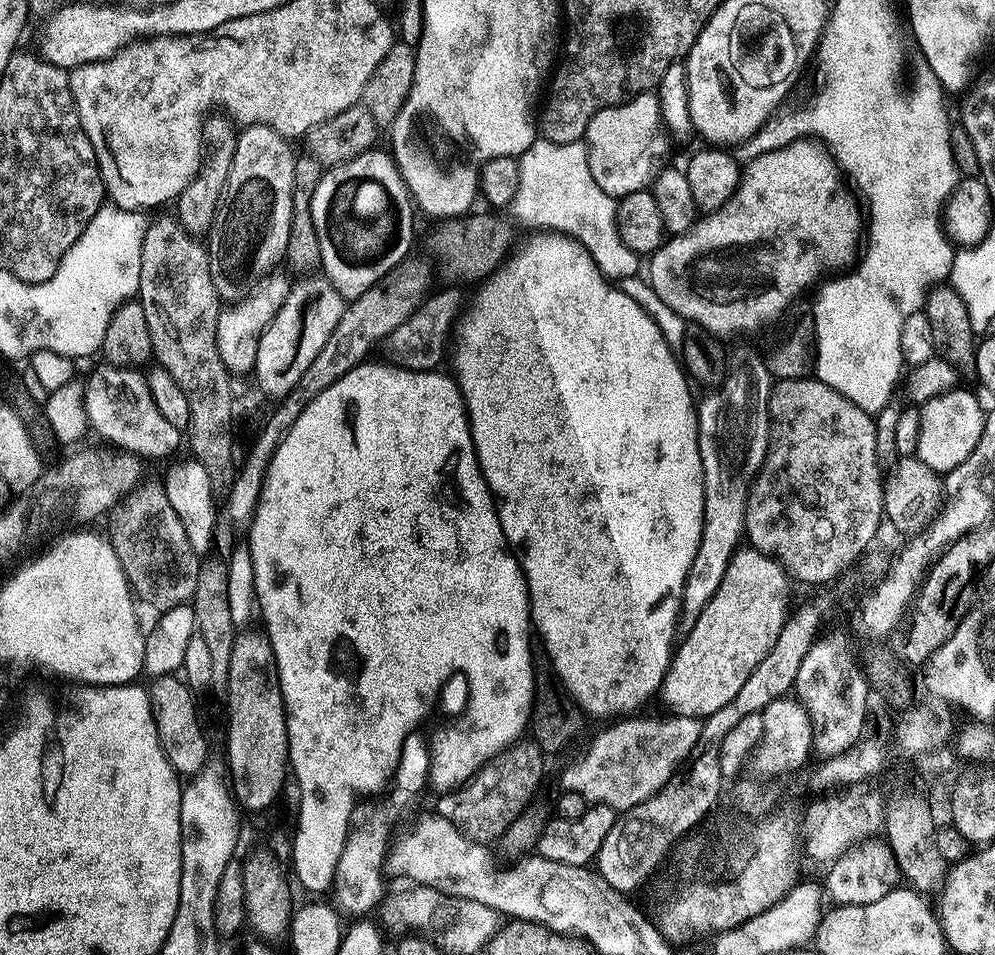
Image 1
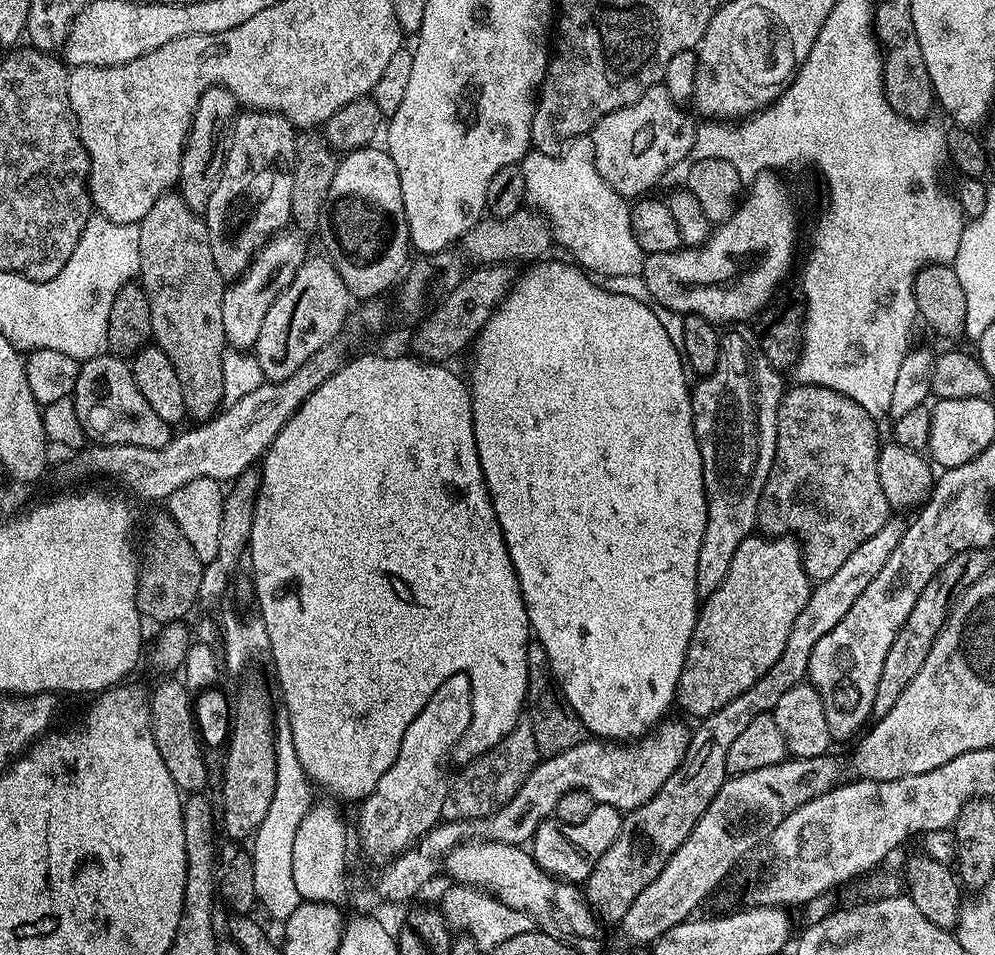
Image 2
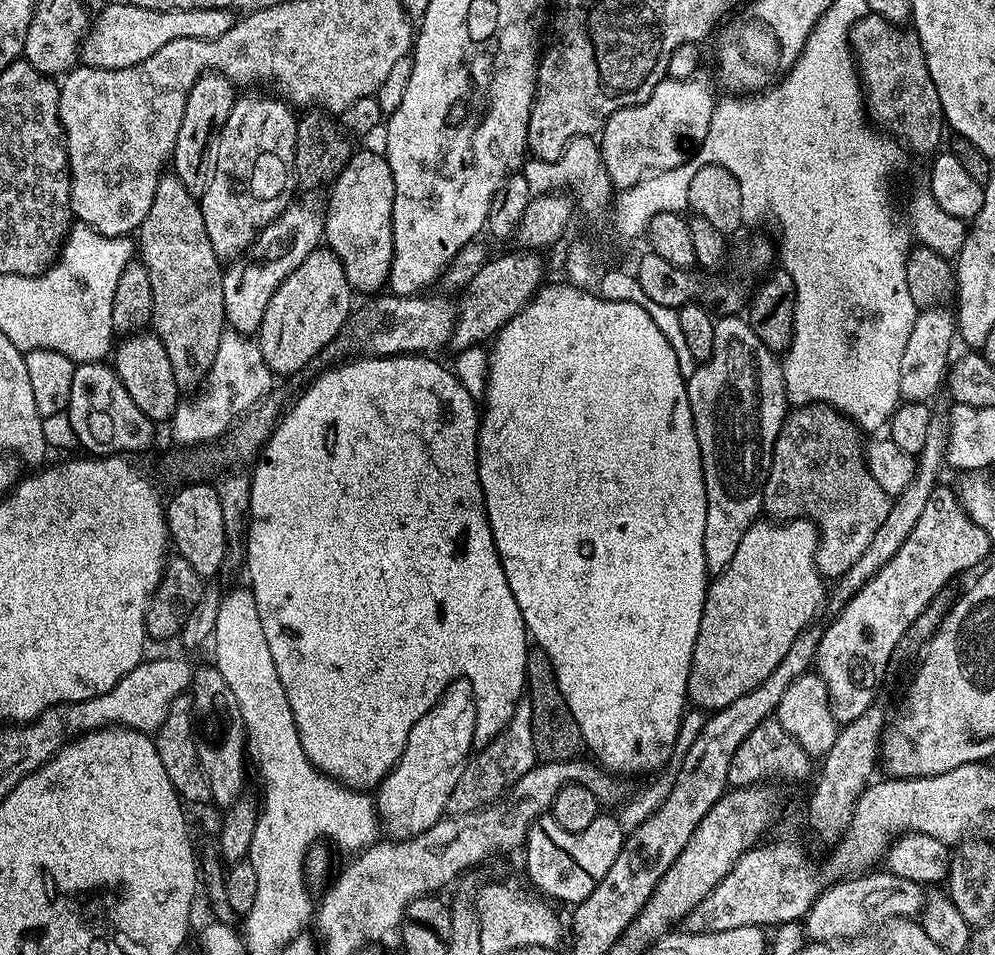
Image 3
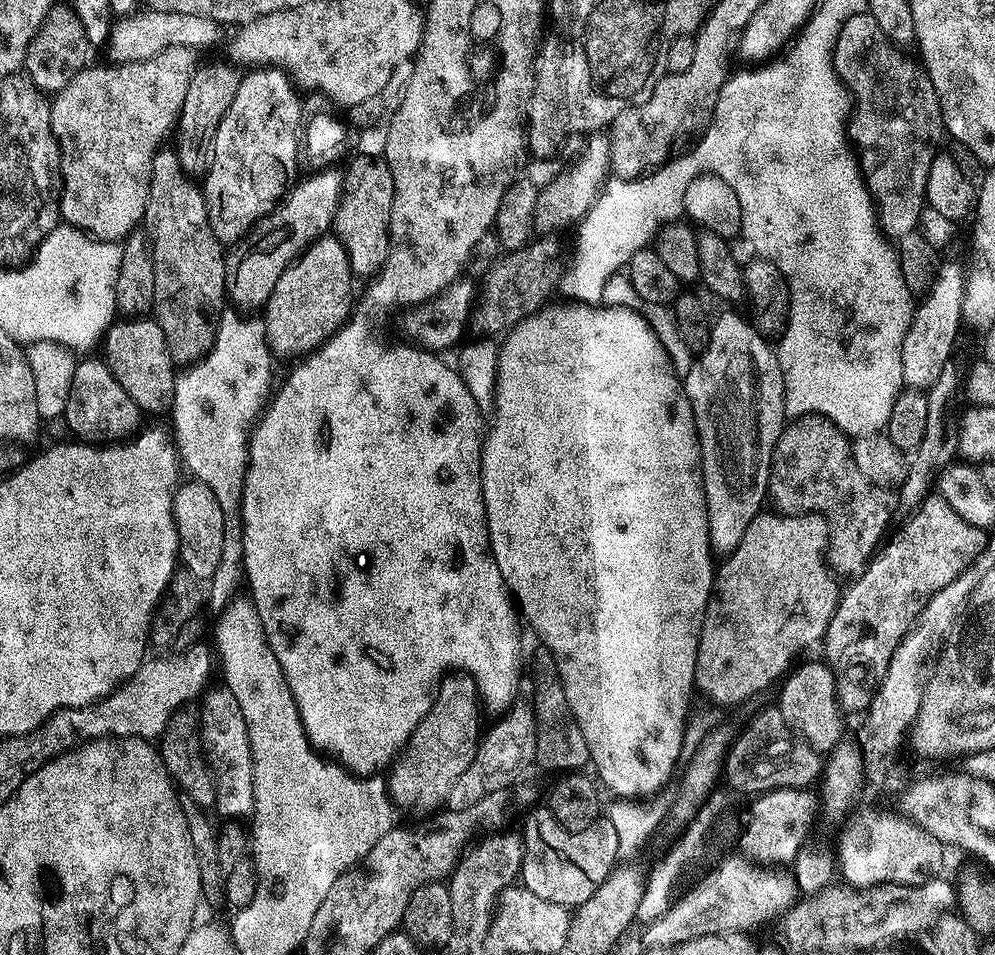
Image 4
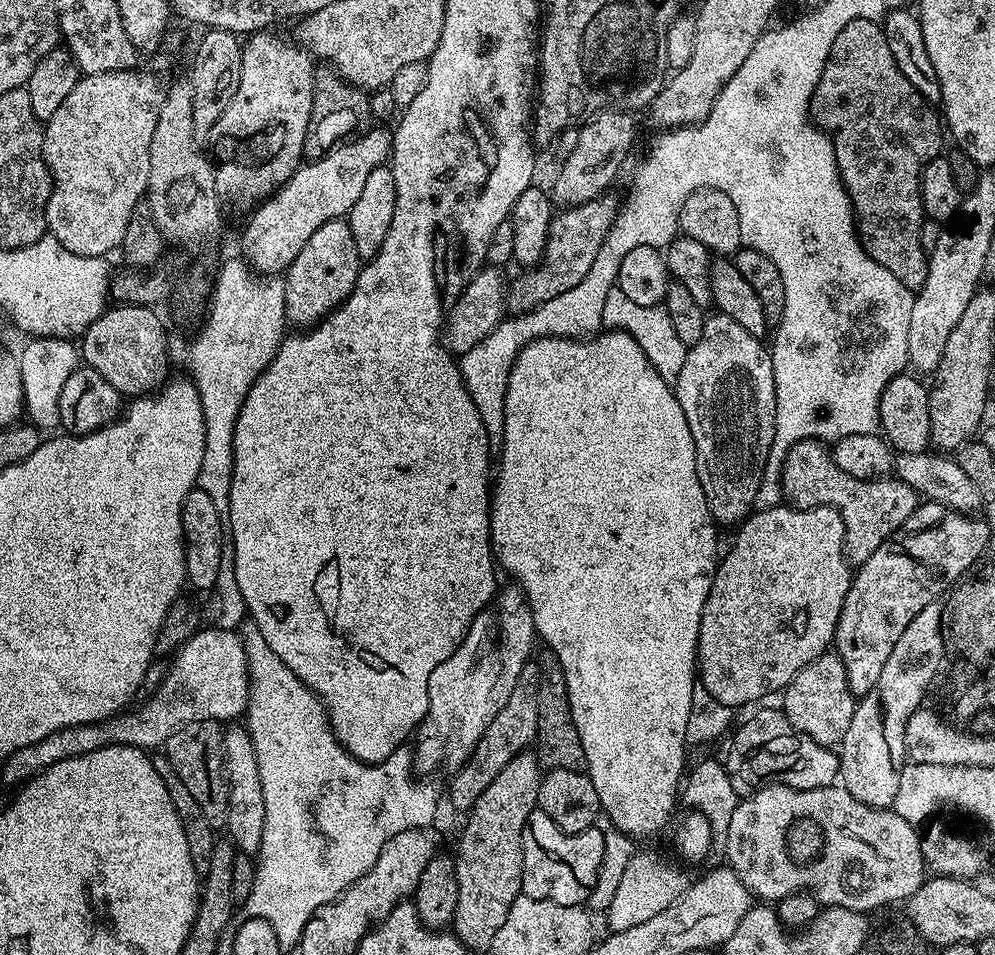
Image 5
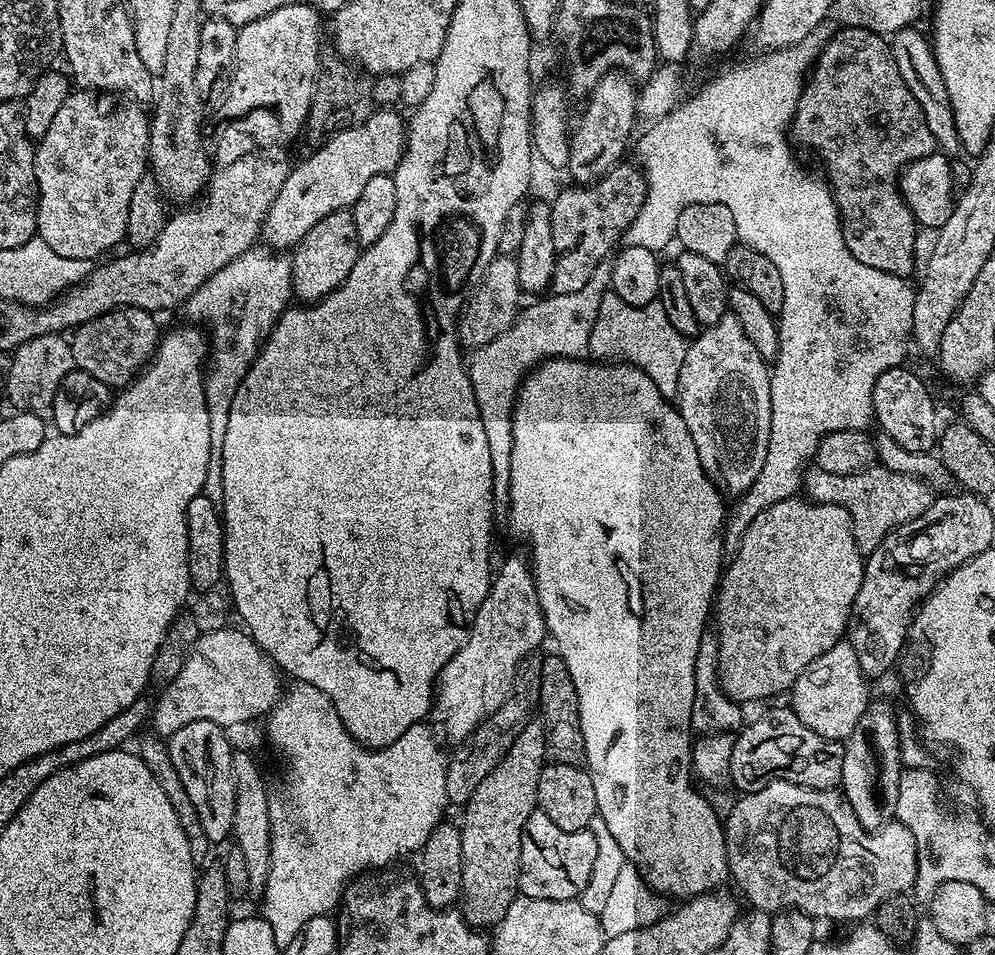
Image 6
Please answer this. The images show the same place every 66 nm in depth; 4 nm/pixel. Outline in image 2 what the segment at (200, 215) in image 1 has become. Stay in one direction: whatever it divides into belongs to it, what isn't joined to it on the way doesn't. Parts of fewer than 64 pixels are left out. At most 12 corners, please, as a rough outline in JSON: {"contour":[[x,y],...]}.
{"contour":[[202,94],[180,163],[178,195],[203,213],[224,169],[238,105]]}

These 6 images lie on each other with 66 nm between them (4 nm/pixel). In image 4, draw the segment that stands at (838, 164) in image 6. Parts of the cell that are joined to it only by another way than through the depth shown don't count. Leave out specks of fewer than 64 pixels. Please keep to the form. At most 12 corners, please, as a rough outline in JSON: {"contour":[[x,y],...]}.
{"contour":[[865,11],[832,66],[878,228],[913,294],[936,281],[918,229],[946,133],[940,99]]}

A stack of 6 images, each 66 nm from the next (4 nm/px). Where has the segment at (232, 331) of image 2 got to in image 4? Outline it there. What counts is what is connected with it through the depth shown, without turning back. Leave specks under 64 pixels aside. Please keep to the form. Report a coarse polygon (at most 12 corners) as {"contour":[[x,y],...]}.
{"contour":[[346,177],[293,183],[256,221],[230,298],[267,304],[278,278],[333,227]]}

